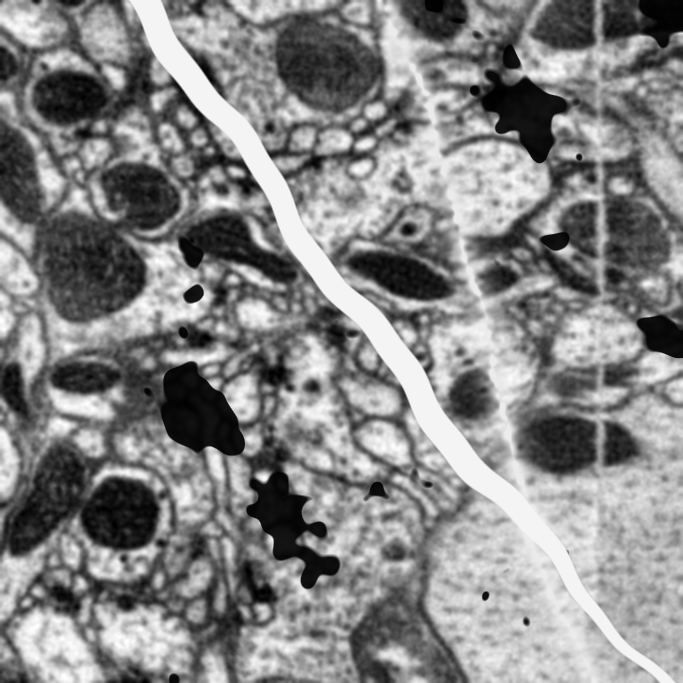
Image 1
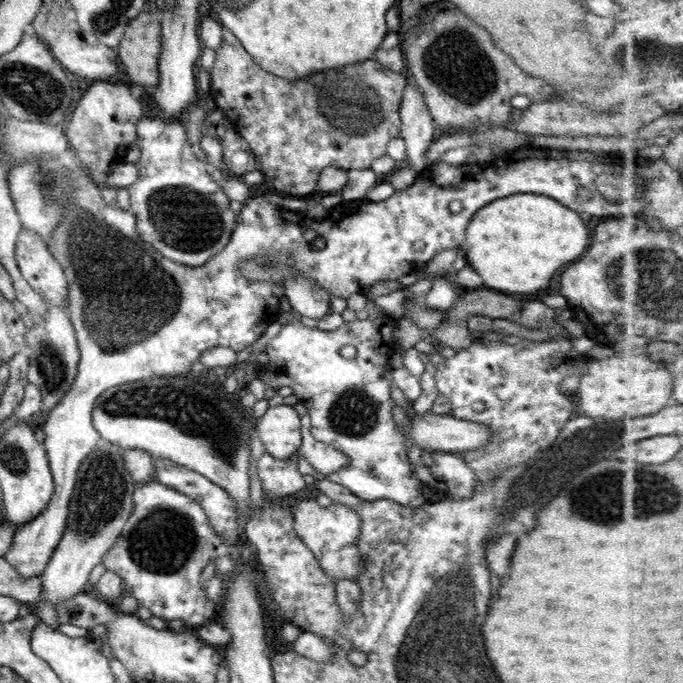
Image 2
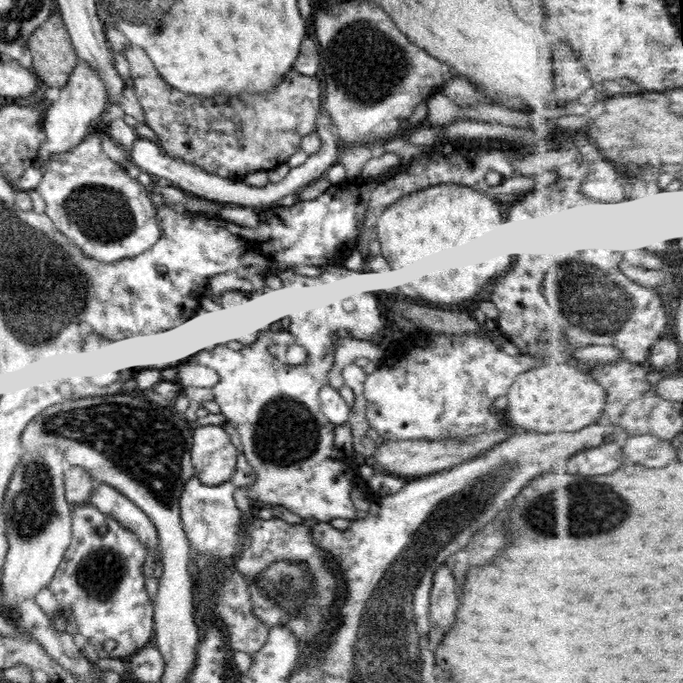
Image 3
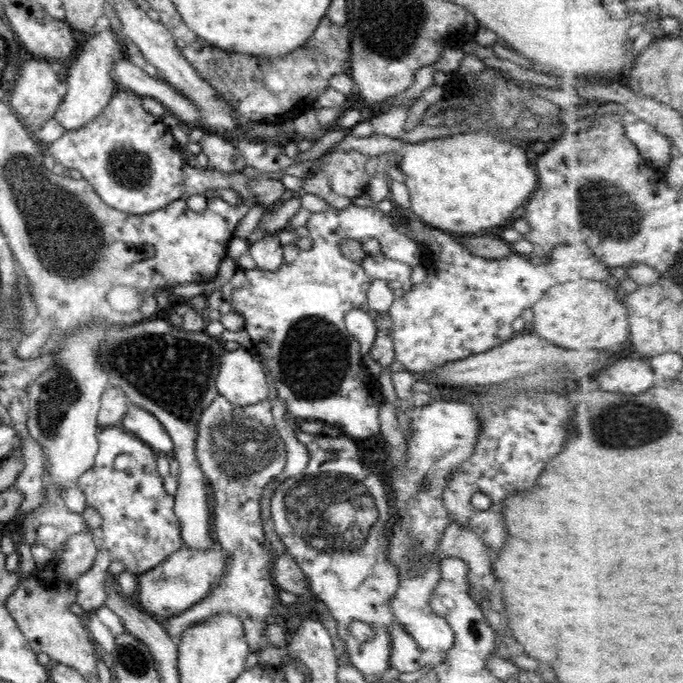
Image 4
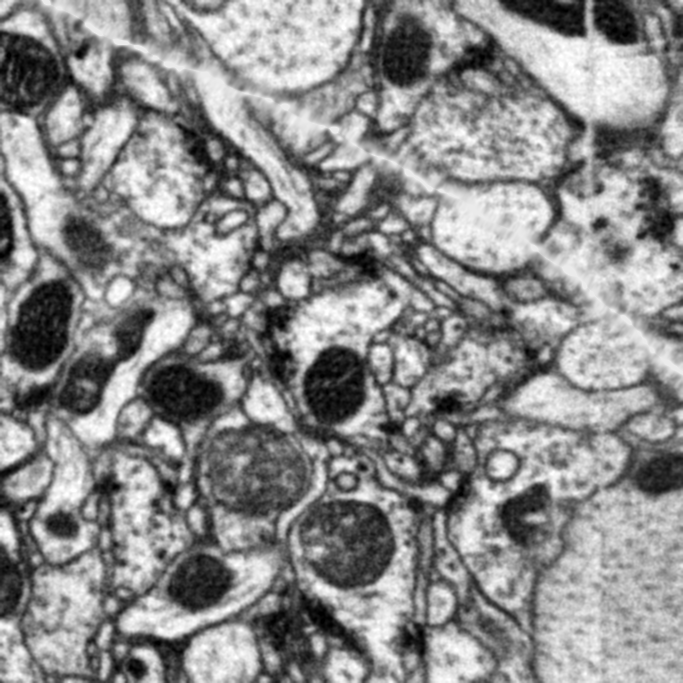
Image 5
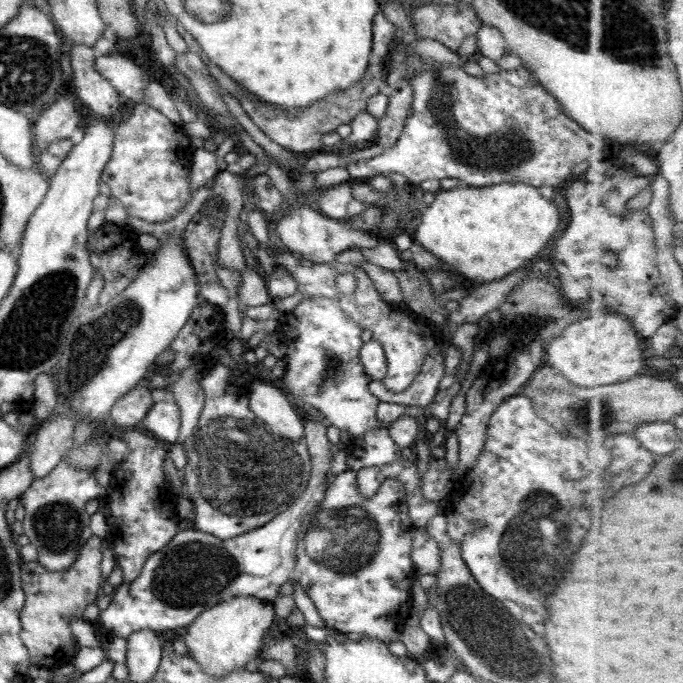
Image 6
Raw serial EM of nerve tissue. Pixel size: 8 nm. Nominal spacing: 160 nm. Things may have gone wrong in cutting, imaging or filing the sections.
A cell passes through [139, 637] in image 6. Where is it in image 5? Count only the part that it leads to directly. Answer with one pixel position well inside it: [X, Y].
[144, 669]

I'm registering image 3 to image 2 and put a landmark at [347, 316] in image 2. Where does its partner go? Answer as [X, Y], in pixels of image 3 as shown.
[271, 335]

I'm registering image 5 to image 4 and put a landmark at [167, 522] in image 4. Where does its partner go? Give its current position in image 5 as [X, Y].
[179, 542]

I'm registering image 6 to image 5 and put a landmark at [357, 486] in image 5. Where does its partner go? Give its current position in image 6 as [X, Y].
[351, 482]

